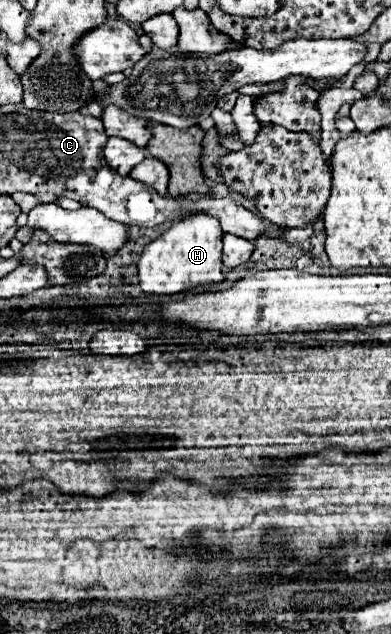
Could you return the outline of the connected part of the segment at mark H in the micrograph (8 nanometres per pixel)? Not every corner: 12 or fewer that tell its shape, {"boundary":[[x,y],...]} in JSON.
{"boundary":[[183,215],[145,245],[143,293],[223,281],[215,215]]}

